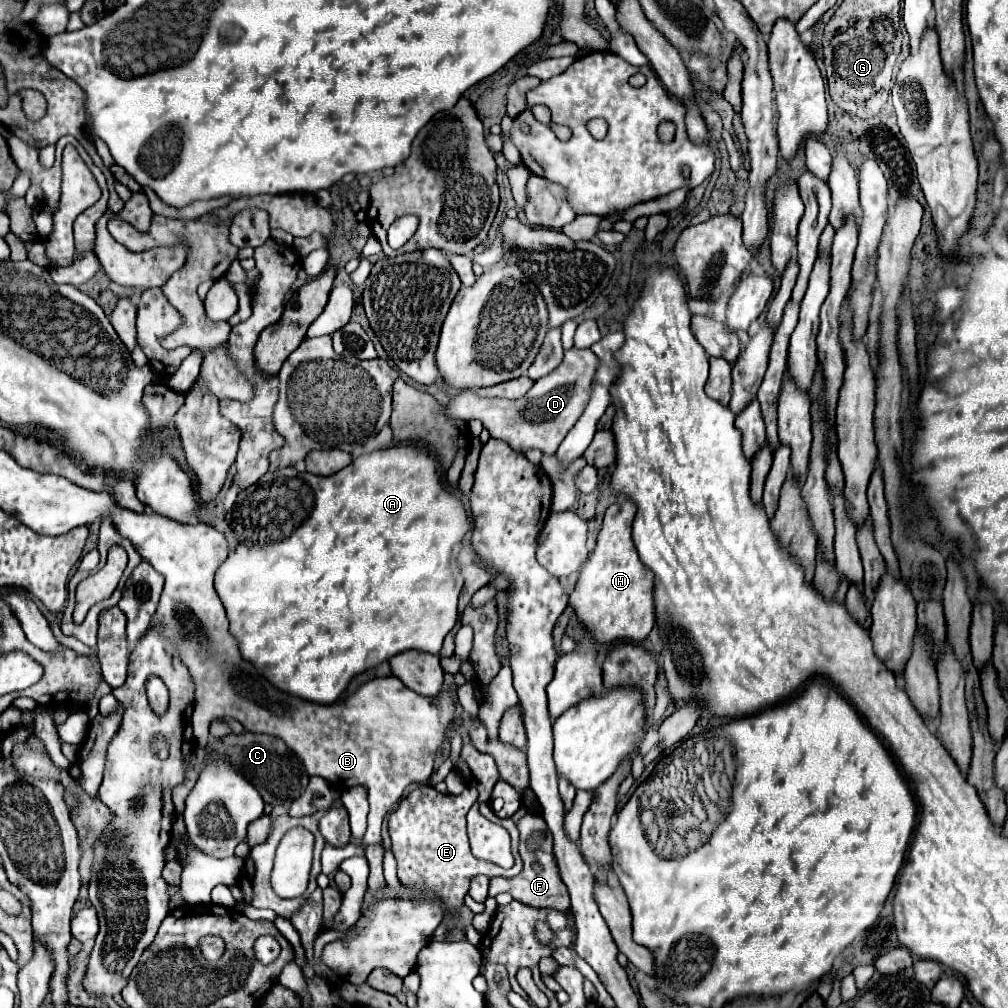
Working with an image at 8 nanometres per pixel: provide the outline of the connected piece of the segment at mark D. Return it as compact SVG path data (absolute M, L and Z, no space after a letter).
M576 349L564 351L562 363L550 371L548 375L540 377L532 389L516 399L486 399L476 395L474 391L462 391L460 395L452 397L448 405L442 407L444 415L450 419L482 421L484 429L488 429L490 437L504 439L514 451L526 449L540 449L546 455L554 455L558 445L562 443L564 435L572 429L580 411L584 411L592 387L592 371L596 371L596 355L590 349Z

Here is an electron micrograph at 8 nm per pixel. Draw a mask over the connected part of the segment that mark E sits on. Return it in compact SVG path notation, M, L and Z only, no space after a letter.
M418 785L410 791L388 817L388 831L392 837L392 853L398 861L400 881L420 893L432 891L444 905L444 909L456 917L460 913L464 895L468 893L470 879L474 875L502 875L514 877L522 871L522 859L518 852L519 831L512 819L500 819L488 805L482 805L482 813L508 829L511 837L511 850L516 863L512 869L502 869L494 863L480 861L470 853L470 843L466 835L466 793L462 795L442 795L432 785Z

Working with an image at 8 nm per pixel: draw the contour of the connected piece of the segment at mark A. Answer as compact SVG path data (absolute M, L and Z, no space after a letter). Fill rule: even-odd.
M398 445L382 451L372 451L370 455L362 455L356 461L352 461L348 467L338 471L336 475L324 477L324 481L321 476L294 471L294 467L284 467L266 473L256 485L246 487L234 503L230 529L224 533L230 547L230 555L220 565L214 581L214 587L224 603L230 621L230 633L238 641L244 661L256 665L256 669L276 689L288 695L312 703L332 705L348 687L354 675L364 673L402 651L422 649L438 655L444 637L452 631L458 617L456 607L458 607L458 595L462 591L464 579L460 575L456 559L460 553L462 537L466 535L468 527L470 525L462 501L456 495L448 493L440 483L436 459L424 451L416 451L412 445Z

